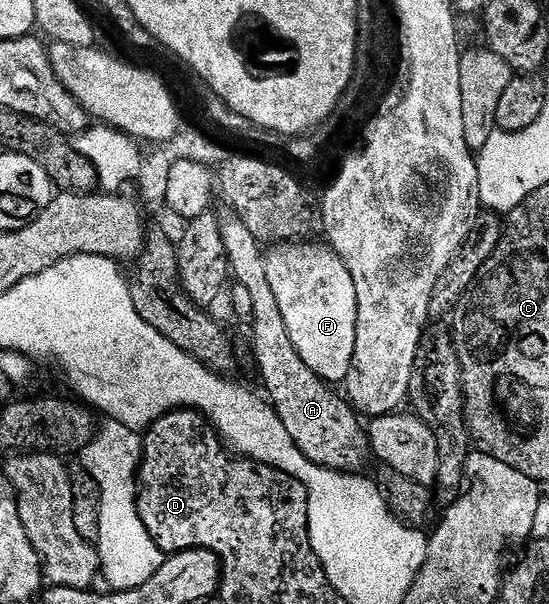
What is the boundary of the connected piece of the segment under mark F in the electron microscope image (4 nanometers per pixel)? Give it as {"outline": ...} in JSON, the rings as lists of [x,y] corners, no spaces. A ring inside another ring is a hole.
{"outline":[[[292,241],[272,246],[266,252],[269,285],[273,288],[273,297],[277,297],[277,306],[281,309],[281,317],[285,317],[285,329],[289,329],[289,337],[293,341],[293,345],[297,349],[301,361],[305,361],[305,365],[309,365],[309,369],[313,369],[316,377],[323,380],[324,383],[328,385],[336,385],[335,383],[342,384],[346,380],[349,369],[351,368],[355,338],[357,337],[357,289],[353,289],[353,277],[349,273],[349,269],[345,269],[345,265],[338,253],[331,250],[326,242],[315,242],[319,241]]]}

